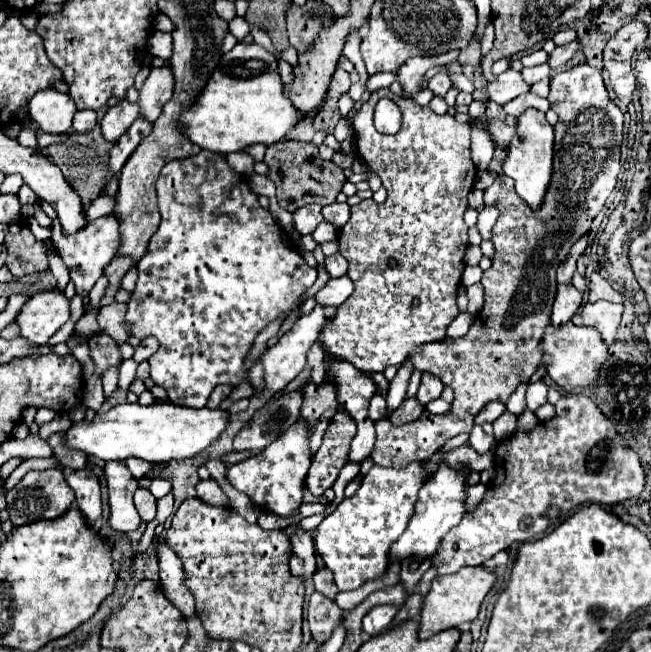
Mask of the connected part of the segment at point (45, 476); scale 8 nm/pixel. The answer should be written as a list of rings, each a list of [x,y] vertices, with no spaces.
[[[44,469],[44,471],[28,471],[22,477],[22,481],[6,493],[6,501],[8,501],[10,521],[14,525],[26,525],[26,523],[34,523],[34,521],[40,521],[40,519],[60,517],[62,513],[66,513],[72,507],[74,493],[68,487],[62,471]]]

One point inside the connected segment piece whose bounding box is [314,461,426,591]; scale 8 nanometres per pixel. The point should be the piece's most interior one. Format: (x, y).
(354, 540)

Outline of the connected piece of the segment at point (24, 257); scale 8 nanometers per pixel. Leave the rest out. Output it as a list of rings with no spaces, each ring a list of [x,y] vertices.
[[[22,229],[22,239],[6,239],[4,245],[8,249],[6,265],[14,277],[24,277],[48,269],[44,245],[42,241],[36,241],[28,229]]]

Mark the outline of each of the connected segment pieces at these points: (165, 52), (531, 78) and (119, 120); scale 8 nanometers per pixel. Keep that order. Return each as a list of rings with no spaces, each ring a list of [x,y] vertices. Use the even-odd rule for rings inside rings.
[[[152,31],[150,39],[148,39],[148,51],[154,57],[168,59],[172,55],[172,35],[162,33],[162,31]]]
[[[544,63],[544,65],[532,67],[532,69],[522,69],[522,75],[524,75],[524,81],[526,81],[528,85],[532,85],[532,83],[536,83],[536,81],[540,81],[540,79],[550,77],[550,71],[552,71],[550,65]]]
[[[126,99],[120,101],[118,105],[110,107],[108,113],[104,115],[104,119],[100,121],[104,139],[108,139],[110,143],[114,143],[116,139],[120,139],[120,137],[128,131],[128,127],[132,125],[132,121],[134,121],[138,115],[140,115],[138,105],[128,103]]]

